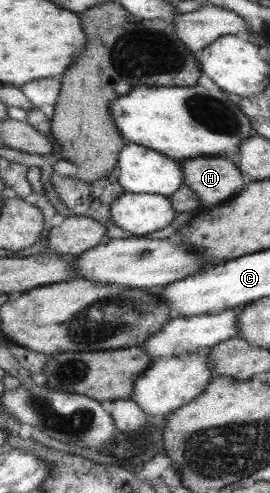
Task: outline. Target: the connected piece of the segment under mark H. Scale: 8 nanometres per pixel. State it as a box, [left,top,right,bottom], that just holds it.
[176,157,245,208]

